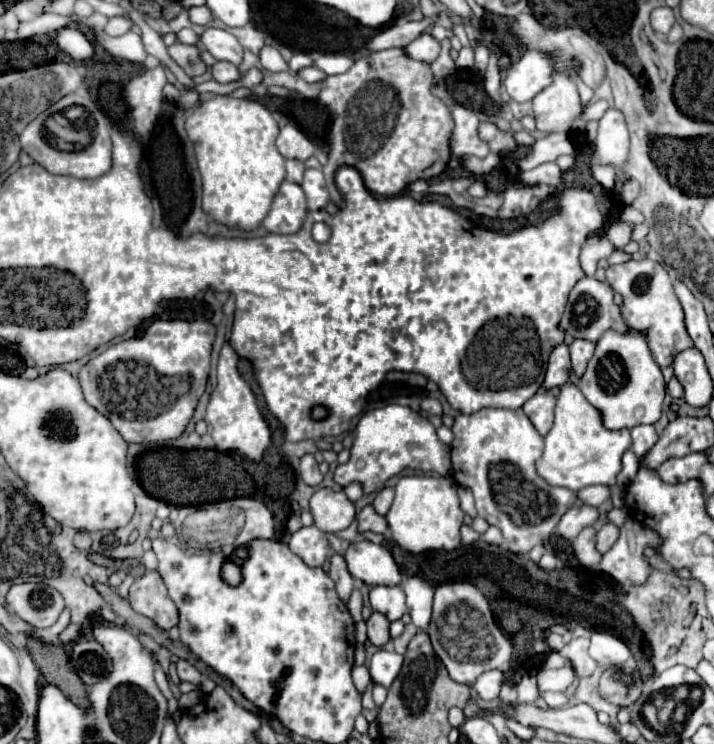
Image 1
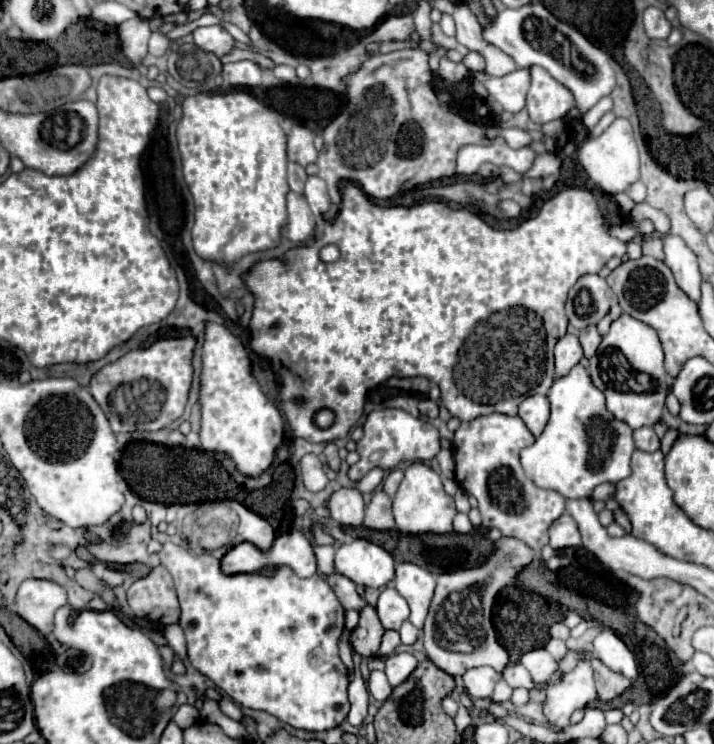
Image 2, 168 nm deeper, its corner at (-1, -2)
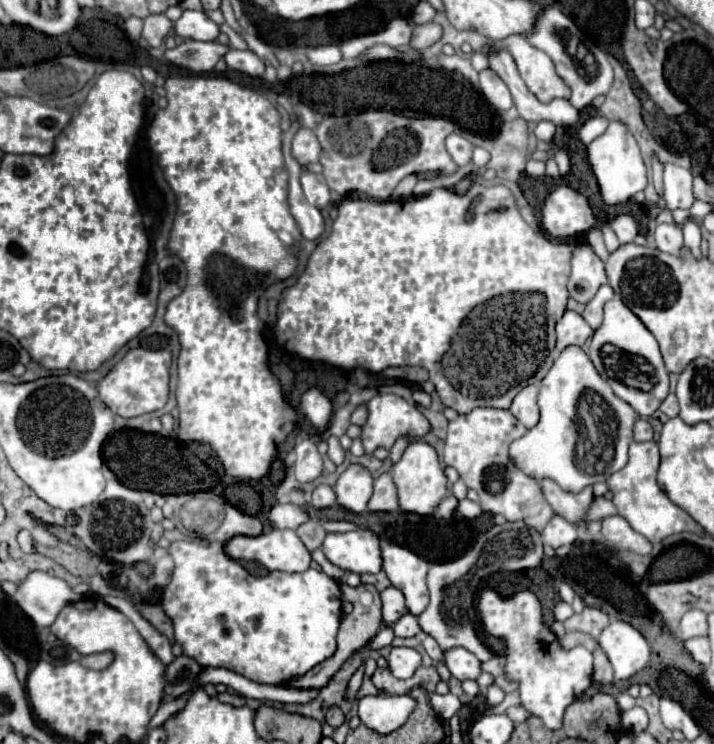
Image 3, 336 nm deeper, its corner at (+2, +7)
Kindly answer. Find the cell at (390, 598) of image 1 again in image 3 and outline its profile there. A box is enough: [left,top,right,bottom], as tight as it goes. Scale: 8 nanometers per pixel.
[381,587,407,625]

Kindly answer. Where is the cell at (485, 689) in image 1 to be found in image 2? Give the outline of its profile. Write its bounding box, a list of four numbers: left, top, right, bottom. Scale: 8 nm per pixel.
[462,666,502,698]

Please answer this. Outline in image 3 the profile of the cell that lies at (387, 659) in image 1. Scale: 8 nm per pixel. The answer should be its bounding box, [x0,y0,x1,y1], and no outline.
[387,647,421,679]

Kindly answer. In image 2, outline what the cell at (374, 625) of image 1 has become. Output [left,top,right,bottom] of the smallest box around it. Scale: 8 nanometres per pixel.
[352,604,384,656]

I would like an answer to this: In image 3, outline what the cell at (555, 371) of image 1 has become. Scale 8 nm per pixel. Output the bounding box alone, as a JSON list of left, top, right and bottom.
[557,311,593,351]

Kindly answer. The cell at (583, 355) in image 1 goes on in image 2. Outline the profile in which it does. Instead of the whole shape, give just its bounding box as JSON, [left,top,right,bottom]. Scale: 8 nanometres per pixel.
[580,324,602,358]

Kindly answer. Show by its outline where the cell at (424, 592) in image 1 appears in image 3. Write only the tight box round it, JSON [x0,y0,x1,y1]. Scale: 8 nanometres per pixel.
[383,543,430,617]

